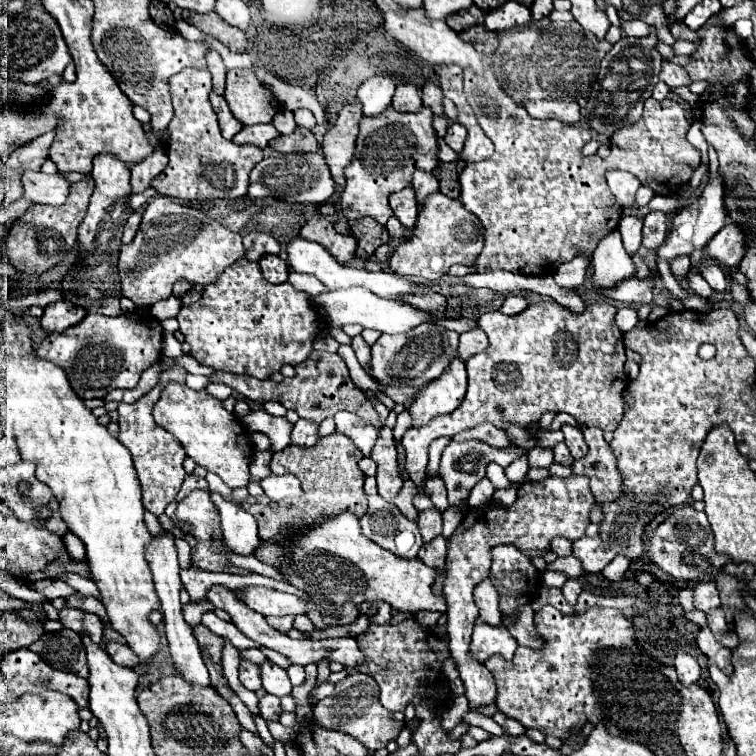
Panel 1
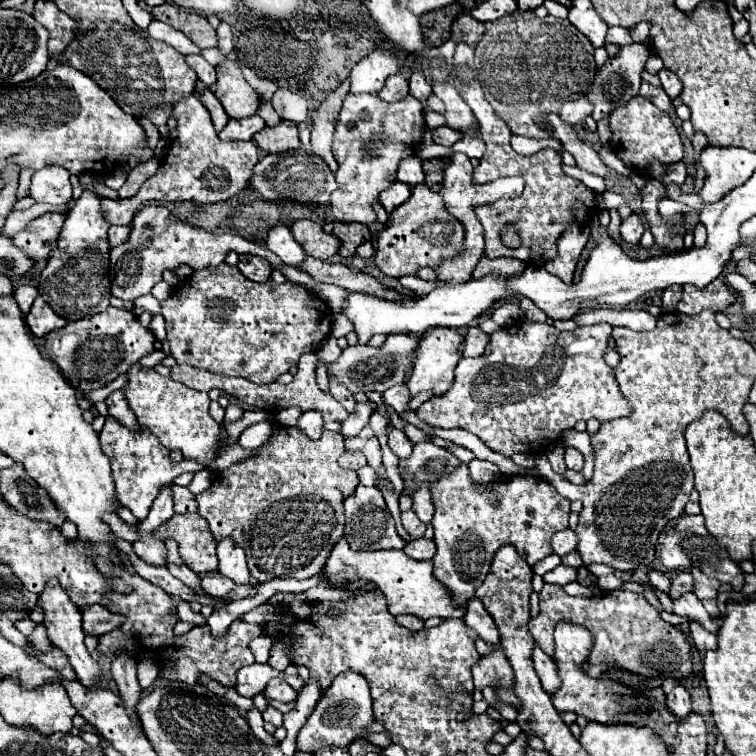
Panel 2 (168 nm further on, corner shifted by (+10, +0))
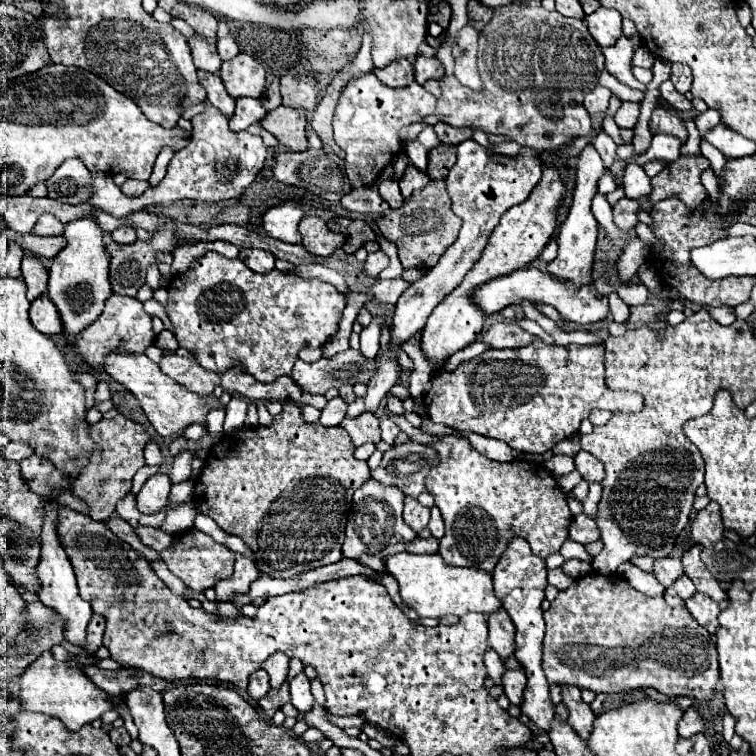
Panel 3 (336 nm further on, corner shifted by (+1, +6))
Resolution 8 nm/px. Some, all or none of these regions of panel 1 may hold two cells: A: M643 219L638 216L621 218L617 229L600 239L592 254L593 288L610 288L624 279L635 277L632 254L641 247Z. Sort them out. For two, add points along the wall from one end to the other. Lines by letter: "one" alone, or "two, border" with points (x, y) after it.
A: two, border (618, 228), (623, 247), (630, 255)

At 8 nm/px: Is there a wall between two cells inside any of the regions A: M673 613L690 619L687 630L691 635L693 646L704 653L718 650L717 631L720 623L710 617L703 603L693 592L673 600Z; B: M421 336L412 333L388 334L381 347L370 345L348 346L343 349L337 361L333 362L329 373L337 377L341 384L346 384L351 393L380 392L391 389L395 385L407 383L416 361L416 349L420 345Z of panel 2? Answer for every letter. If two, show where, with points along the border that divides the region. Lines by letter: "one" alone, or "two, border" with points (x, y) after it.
A: two, border (691, 622), (697, 622), (703, 628), (716, 634)
B: one

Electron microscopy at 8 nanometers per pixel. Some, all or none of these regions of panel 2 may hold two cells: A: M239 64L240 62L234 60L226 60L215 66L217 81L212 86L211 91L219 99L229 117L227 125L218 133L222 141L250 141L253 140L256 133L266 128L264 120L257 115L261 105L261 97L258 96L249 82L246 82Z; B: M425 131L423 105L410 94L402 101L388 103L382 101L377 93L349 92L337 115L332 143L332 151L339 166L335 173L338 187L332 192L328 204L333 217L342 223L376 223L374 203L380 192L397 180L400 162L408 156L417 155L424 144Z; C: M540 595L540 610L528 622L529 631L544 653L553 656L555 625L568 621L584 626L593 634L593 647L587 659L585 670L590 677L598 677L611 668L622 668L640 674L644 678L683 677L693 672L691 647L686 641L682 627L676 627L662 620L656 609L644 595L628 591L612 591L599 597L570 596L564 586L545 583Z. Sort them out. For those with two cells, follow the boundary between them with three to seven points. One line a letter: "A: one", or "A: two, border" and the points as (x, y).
A: two, border (256, 114), (241, 118), (229, 118)
B: one
C: one

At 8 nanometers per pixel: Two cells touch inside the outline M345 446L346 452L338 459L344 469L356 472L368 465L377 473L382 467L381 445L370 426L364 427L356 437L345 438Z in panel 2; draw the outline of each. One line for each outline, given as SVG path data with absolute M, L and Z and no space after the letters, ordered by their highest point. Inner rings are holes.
M370 426L364 427L356 437L345 438L345 446L348 452L358 452L365 455L367 465L378 472L382 467L382 453L379 440Z
M346 450L346 452L343 453L343 456L340 456L340 458L338 459L338 463L344 469L348 469L356 472L361 467L367 465L367 459L365 455L362 455L362 453L348 452Z

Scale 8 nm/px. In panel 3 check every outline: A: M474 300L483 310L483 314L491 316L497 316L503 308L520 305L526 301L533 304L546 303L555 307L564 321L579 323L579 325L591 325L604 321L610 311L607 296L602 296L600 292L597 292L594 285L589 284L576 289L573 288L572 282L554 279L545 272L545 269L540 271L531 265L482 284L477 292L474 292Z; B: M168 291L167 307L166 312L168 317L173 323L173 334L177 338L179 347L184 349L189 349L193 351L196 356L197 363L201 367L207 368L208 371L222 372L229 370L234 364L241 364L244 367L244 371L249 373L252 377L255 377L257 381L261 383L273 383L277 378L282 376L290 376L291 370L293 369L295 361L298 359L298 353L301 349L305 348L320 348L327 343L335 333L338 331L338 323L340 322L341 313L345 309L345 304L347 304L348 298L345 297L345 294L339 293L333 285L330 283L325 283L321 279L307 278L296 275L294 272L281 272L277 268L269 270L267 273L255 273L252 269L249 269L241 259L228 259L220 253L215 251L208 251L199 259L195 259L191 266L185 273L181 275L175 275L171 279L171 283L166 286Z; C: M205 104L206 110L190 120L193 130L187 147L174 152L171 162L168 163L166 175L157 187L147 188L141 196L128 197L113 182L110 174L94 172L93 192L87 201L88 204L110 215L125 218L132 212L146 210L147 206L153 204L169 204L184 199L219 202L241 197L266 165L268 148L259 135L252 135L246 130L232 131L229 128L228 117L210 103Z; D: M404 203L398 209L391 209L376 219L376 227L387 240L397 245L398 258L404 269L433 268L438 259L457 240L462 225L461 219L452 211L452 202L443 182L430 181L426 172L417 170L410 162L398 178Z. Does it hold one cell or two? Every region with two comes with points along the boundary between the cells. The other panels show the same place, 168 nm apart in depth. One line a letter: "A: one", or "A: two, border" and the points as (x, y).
A: one
B: one
C: one
D: two, border (431, 181), (417, 189), (404, 200)

